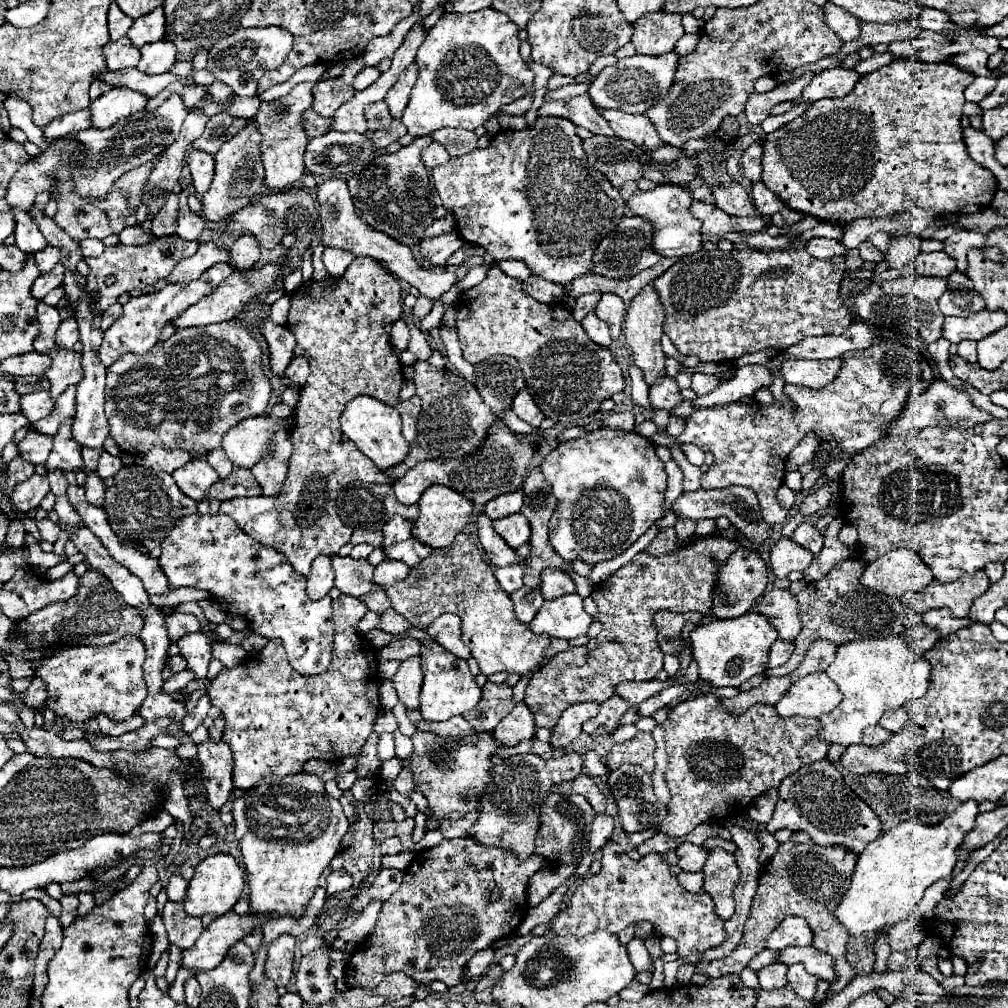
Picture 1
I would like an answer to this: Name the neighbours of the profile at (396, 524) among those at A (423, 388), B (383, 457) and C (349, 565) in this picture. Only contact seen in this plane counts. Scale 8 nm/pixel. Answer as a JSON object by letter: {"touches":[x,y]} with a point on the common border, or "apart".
{"A":"apart","B":"apart","C":"apart"}

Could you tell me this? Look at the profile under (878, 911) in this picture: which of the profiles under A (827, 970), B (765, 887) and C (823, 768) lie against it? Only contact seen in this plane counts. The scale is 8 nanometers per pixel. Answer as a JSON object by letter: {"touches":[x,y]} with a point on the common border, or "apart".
{"A":"apart","B":{"touches":[837,917]},"C":{"touches":[868,844]}}

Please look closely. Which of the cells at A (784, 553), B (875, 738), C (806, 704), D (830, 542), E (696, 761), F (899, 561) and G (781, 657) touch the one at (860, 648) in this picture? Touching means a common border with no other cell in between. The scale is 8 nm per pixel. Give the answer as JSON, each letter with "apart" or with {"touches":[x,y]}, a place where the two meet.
{"A":"apart","B":{"touches":[866,728]},"C":{"touches":[838,689]},"D":"apart","E":{"touches":[819,731]},"F":"apart","G":"apart"}

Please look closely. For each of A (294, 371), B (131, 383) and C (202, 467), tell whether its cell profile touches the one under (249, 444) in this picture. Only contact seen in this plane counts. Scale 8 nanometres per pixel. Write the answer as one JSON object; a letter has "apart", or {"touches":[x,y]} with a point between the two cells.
{"A":"apart","B":{"touches":[237,424]},"C":"apart"}

